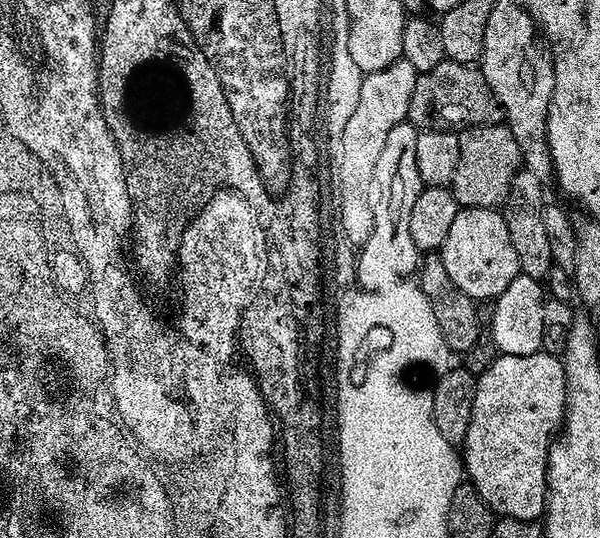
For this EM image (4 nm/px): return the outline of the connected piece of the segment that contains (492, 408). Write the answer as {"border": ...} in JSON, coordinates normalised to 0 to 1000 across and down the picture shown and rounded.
{"border":[[[832,658],[827,673],[803,697],[792,704],[792,734],[788,736],[787,777],[782,781],[782,799],[770,809],[772,859],[778,864],[778,881],[783,901],[792,905],[797,926],[808,929],[815,944],[827,957],[840,963],[860,963],[870,970],[888,970],[907,961],[912,944],[912,849],[918,838],[918,825],[938,796],[938,775],[945,770],[945,738],[942,736],[942,684],[937,664],[923,658],[877,658],[875,662],[855,662],[853,658]]]}

